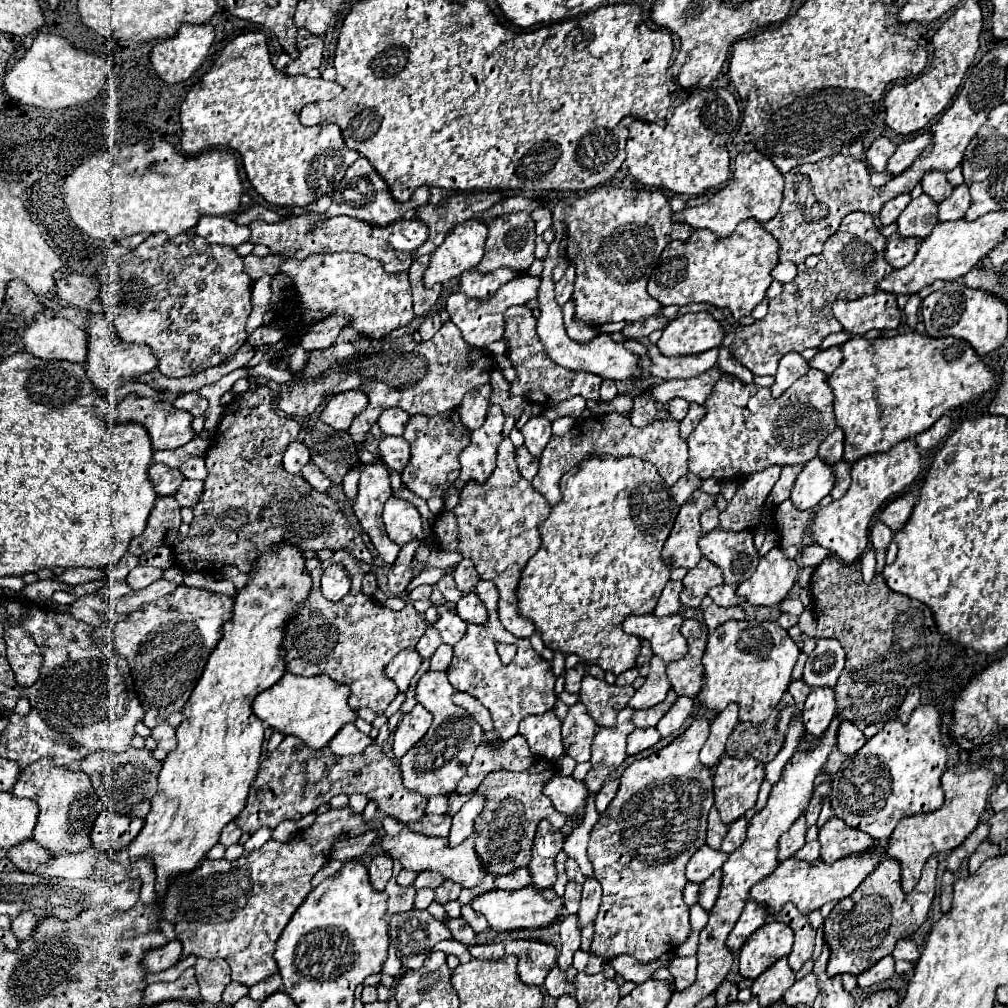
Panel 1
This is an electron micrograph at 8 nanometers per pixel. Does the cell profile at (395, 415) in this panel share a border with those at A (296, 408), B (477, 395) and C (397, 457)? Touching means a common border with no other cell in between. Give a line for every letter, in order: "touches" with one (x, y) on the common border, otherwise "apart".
A: touches (393, 407)
B: apart
C: touches (393, 435)

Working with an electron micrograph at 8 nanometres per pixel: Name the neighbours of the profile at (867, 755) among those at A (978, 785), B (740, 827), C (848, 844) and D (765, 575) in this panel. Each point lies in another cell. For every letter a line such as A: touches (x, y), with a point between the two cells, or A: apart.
A: touches (924, 812)
B: apart
C: touches (857, 829)
D: apart

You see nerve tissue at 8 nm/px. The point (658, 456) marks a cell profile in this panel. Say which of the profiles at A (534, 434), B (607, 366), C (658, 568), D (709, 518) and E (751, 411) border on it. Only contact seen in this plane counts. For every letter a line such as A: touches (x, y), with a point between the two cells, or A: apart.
A: touches (545, 447)
B: apart
C: touches (615, 456)
D: apart
E: touches (687, 455)

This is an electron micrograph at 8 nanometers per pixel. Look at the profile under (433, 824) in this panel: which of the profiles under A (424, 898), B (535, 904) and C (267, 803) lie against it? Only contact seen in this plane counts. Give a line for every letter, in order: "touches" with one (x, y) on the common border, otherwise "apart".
A: apart
B: apart
C: touches (417, 821)

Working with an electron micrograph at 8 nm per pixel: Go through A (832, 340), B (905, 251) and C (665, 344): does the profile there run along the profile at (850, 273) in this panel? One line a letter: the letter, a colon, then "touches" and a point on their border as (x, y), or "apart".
A: touches (828, 335)
B: touches (885, 257)
C: touches (724, 332)

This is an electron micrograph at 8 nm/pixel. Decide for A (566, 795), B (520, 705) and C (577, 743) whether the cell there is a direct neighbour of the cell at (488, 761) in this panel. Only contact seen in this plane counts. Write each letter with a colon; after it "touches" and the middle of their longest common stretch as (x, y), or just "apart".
A: apart
B: touches (509, 737)
C: apart

